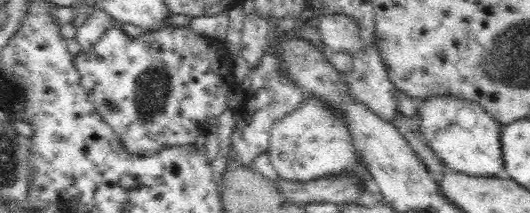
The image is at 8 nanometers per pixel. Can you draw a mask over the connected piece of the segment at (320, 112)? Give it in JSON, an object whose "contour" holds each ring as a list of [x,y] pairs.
{"contour":[[[311,99],[301,103],[293,114],[273,124],[266,153],[270,167],[280,180],[306,181],[345,169],[355,169],[361,177],[368,177],[366,170],[356,160],[347,129],[334,114]]]}

